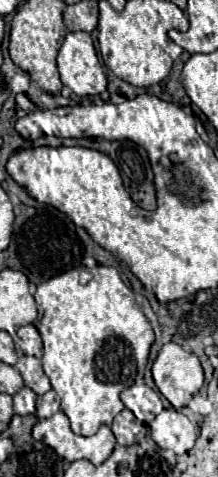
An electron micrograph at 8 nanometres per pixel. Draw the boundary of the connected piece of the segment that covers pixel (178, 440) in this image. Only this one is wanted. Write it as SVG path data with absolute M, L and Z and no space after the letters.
M162 410L150 422L150 436L162 450L176 454L188 452L200 434L200 426L178 410Z

